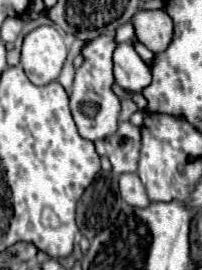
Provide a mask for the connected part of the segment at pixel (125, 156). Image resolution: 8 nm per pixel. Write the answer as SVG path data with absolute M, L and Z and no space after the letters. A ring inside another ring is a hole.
M121 121L119 129L109 137L109 145L111 145L109 161L115 173L121 175L121 173L137 171L139 145L141 145L139 127L131 125L129 121Z

